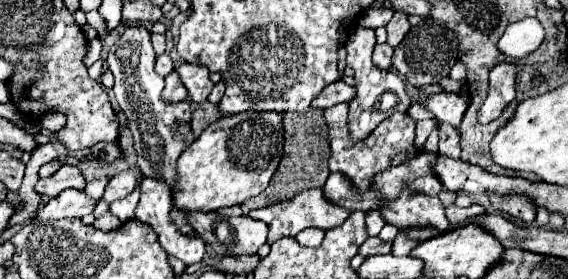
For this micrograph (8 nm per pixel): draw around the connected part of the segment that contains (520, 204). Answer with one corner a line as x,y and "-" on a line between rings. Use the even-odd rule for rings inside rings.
488,195
488,197
490,197
490,203
494,205
494,209
498,209
500,213
506,213
506,215
510,215
514,219
520,219
526,225
534,223
536,205
528,197
524,197
524,195
506,195
506,197

